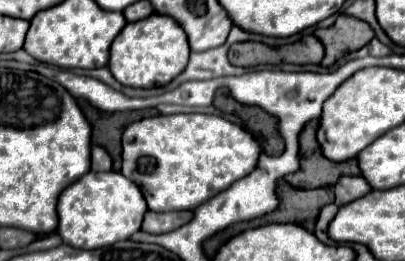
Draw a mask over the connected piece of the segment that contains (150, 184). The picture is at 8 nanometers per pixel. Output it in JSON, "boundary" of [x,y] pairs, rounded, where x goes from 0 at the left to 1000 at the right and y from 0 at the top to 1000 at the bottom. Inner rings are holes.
{"boundary":[[[375,444],[326,467],[306,498],[296,659],[351,728],[370,805],[479,805],[568,720],[598,674],[612,674],[632,644],[637,605],[642,552],[632,529],[548,444]]]}

